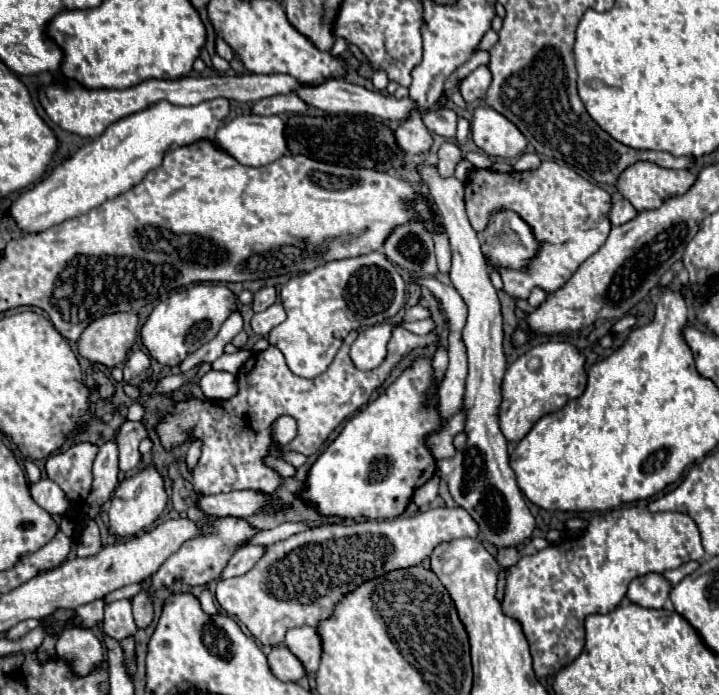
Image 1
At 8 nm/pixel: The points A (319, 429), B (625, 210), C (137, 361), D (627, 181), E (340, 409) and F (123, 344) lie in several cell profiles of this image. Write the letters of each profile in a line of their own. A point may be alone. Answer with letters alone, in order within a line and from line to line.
A E
B
C
D
F

